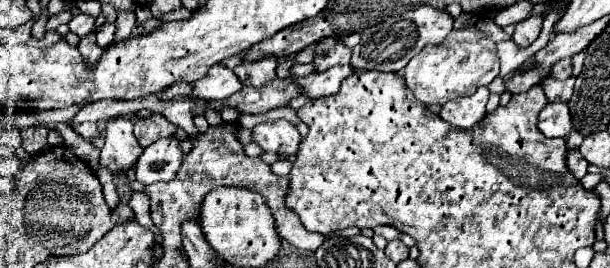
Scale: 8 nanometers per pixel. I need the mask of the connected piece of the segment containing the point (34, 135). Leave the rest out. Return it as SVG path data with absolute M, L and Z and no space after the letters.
M27 127L21 131L21 137L23 137L23 149L31 155L37 155L45 149L49 149L49 143L47 143L47 135L49 135L49 129L47 127Z

